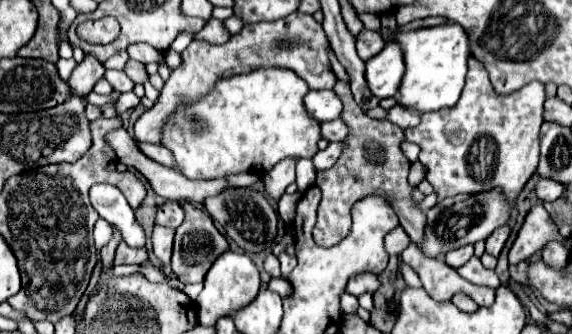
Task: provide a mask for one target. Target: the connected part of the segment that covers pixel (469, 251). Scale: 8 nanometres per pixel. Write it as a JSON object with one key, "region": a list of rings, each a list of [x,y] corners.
{"region":[[[469,244],[469,246],[465,246],[465,248],[457,248],[457,250],[453,250],[453,252],[447,252],[447,254],[445,254],[445,262],[447,262],[451,268],[459,268],[459,266],[463,266],[471,256],[473,256],[473,246]]]}

